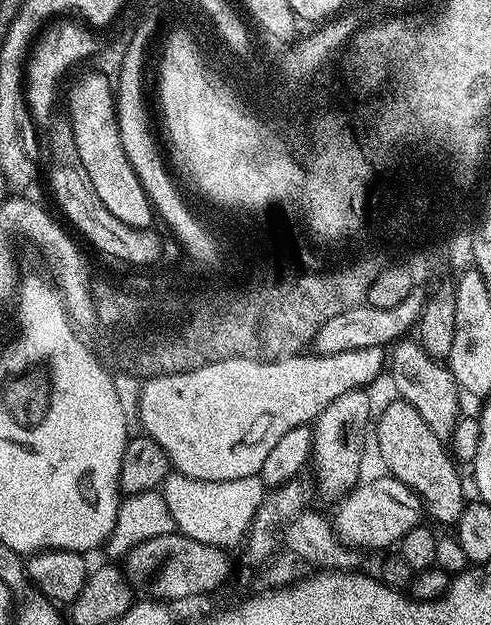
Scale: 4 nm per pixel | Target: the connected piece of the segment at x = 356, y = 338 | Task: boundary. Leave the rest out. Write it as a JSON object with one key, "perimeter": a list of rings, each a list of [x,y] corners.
{"perimeter":[[[414,291],[403,299],[396,307],[375,307],[368,303],[351,307],[349,310],[332,316],[319,328],[317,337],[312,342],[312,348],[318,354],[335,355],[343,351],[359,351],[367,347],[389,347],[398,339],[404,338],[409,328],[416,326],[421,319],[423,297],[420,292]]]}

